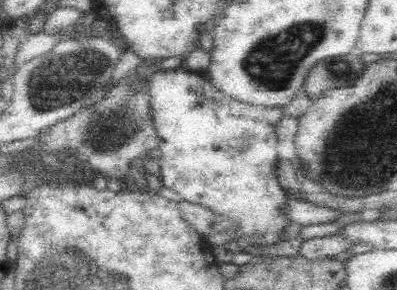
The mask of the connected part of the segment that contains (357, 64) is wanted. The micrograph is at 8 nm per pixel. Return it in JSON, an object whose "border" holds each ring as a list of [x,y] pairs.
{"border":[[[356,51],[324,59],[308,73],[304,90],[312,96],[312,99],[316,99],[328,89],[356,85],[370,65],[371,63]]]}

